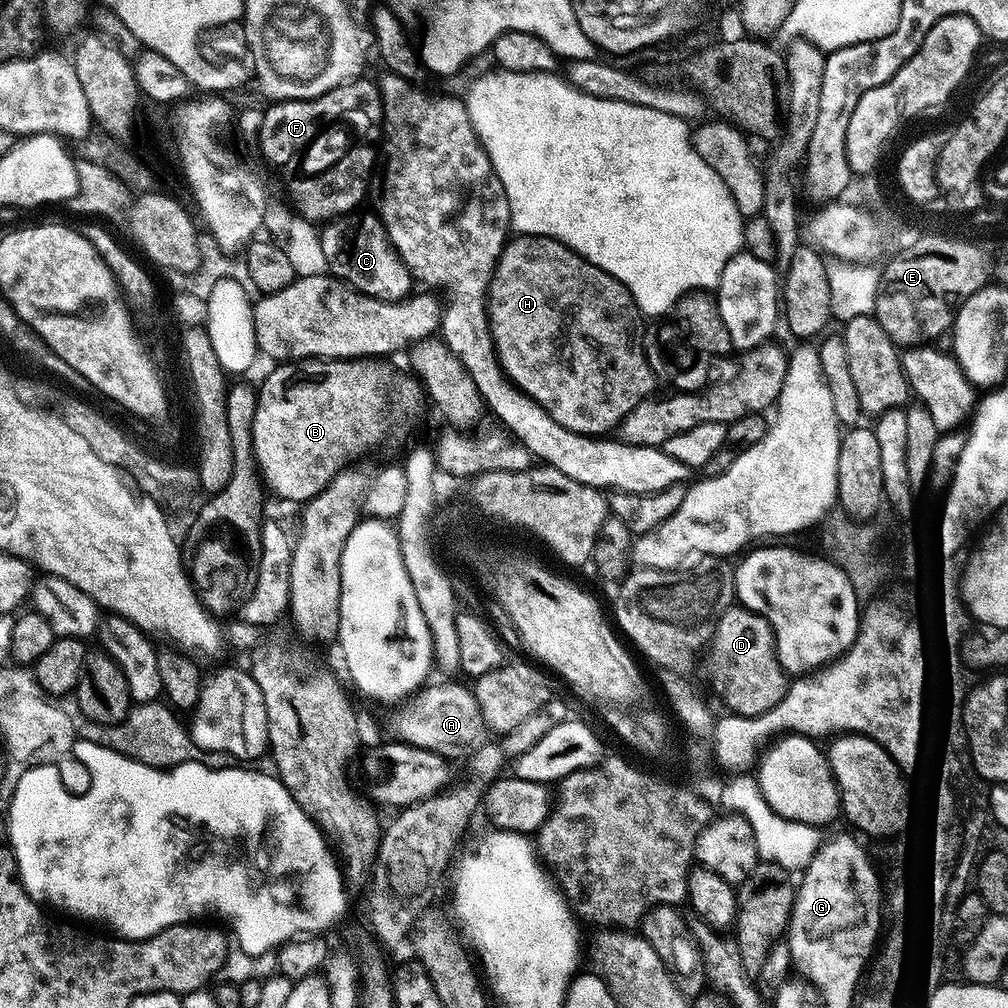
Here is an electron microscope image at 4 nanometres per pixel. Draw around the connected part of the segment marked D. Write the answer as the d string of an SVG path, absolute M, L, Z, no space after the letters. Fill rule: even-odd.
M735 606L736 608L728 608L724 613L719 613L718 619L715 621L716 633L710 636L710 644L712 640L712 688L720 695L720 700L725 704L729 713L738 716L761 716L766 710L770 710L774 706L778 706L778 702L782 702L782 698L788 693L788 686L790 683L789 677L786 675L783 668L780 666L780 659L776 656L776 640L772 636L772 627L766 622L766 618L762 618L757 612L751 612L749 608L743 606Z

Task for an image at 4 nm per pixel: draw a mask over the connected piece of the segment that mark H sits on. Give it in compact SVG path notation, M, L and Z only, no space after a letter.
M513 235L505 243L502 254L496 263L496 269L488 287L487 305L488 325L492 331L496 357L499 358L504 372L520 391L524 392L538 406L542 406L542 410L546 410L546 414L550 414L550 418L554 418L554 422L558 422L558 426L583 436L603 437L605 434L611 433L608 432L611 428L612 431L619 429L620 424L626 418L626 414L630 414L630 410L634 410L634 406L638 406L638 402L647 400L653 395L652 387L658 383L658 377L653 372L652 367L649 366L648 359L644 357L642 323L640 324L642 313L639 306L634 302L630 290L626 290L626 286L622 286L622 282L618 282L618 278L606 274L606 270L594 266L562 242L545 236Z

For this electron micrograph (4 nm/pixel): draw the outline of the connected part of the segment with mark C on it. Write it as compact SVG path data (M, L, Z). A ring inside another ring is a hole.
M374 214L360 215L337 217L321 229L320 240L328 270L332 276L367 296L388 302L405 299L414 286L408 267L389 242L379 217Z

